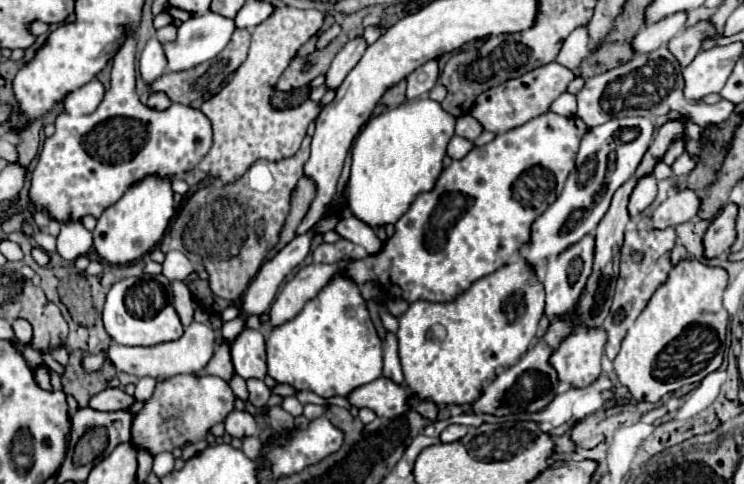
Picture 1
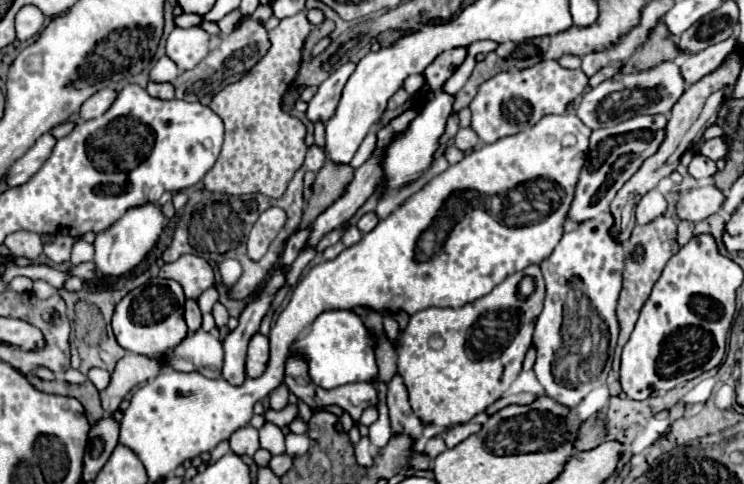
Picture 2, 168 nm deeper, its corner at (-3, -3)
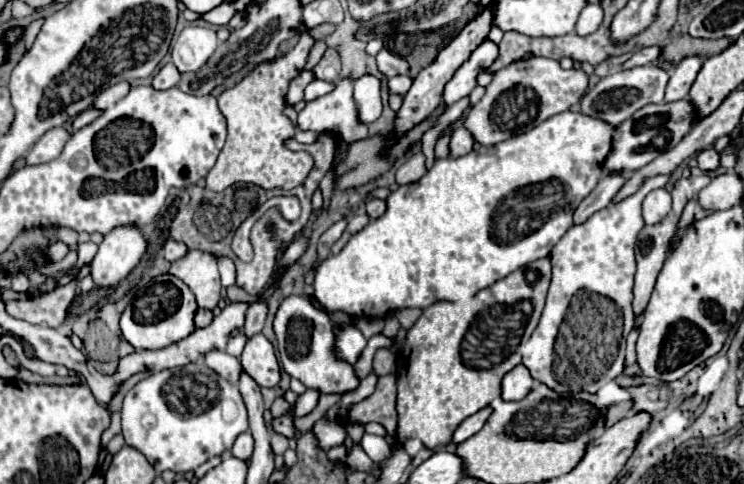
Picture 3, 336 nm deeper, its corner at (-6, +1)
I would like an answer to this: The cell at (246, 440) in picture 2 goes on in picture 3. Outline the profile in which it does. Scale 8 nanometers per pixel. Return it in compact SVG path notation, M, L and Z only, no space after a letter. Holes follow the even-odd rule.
M243 432L237 436L233 448L231 448L231 454L235 458L241 458L241 460L249 460L251 454L253 454L253 436L249 432Z

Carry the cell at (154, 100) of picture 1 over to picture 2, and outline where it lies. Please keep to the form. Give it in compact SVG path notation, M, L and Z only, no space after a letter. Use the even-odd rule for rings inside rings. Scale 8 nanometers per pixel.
M148 82L148 94L154 98L162 98L162 100L172 100L174 98L174 86L170 82Z

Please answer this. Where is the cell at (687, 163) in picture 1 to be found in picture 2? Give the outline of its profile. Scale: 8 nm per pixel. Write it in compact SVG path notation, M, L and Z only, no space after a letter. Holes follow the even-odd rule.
M696 154L694 158L692 158L692 162L690 162L690 166L688 166L688 172L696 178L696 180L700 180L700 178L712 178L714 174L716 174L716 162L714 160L710 160L710 158L706 158L706 156L702 156L702 154Z

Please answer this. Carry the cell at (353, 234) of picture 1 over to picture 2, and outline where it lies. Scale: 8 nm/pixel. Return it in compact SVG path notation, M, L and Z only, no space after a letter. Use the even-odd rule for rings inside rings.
M368 212L368 214L364 214L356 224L358 224L358 228L366 234L366 232L370 232L370 230L378 224L378 216L376 216L376 212Z

